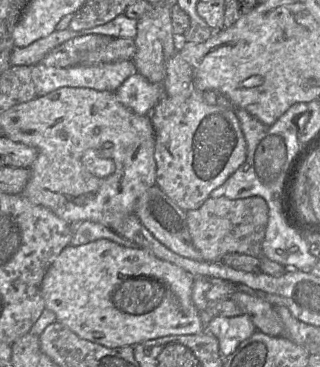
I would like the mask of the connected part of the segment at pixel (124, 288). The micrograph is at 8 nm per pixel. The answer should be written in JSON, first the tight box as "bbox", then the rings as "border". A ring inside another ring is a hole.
{"bbox":[41,239,205,348],"border":[[[108,239],[65,247],[48,268],[41,294],[57,322],[80,338],[107,348],[135,346],[169,335],[205,331],[192,301],[194,278],[144,248],[128,248]]]}

